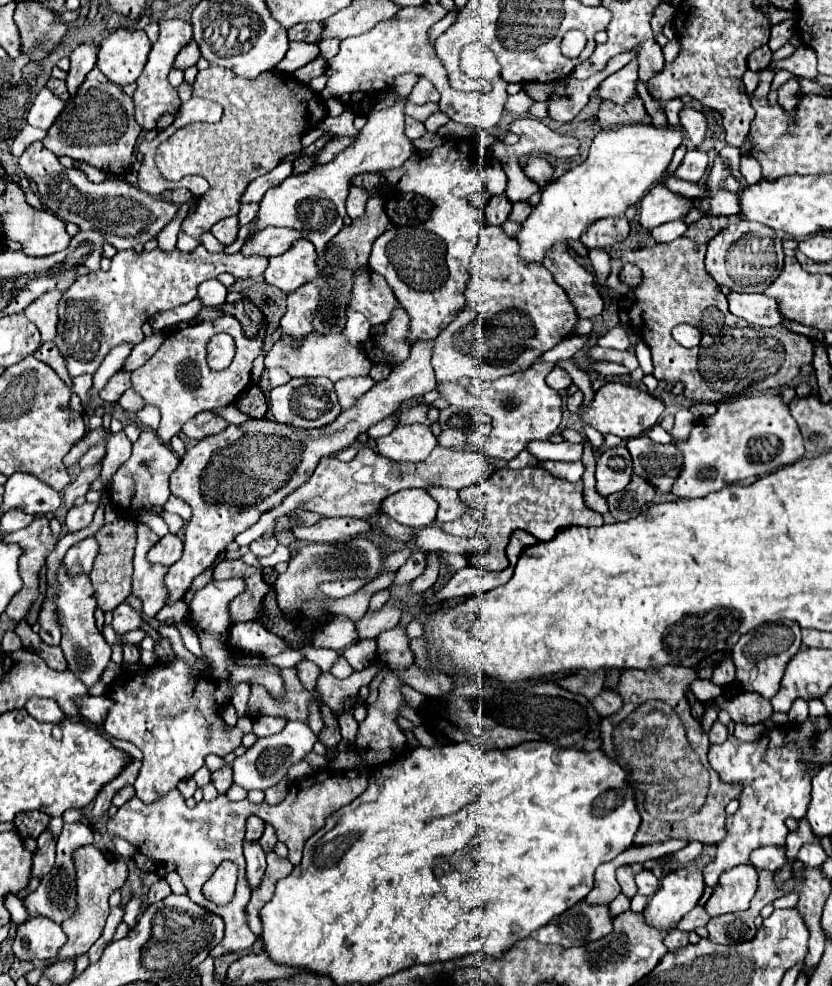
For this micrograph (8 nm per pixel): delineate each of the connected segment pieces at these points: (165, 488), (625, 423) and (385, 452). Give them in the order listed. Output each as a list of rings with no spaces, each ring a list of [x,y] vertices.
[[[151,429],[141,431],[139,439],[133,443],[131,457],[113,475],[113,485],[109,495],[113,505],[119,507],[117,511],[135,519],[139,517],[139,513],[149,511],[153,505],[165,505],[165,501],[171,495],[169,475],[177,469],[177,465],[179,465],[179,457],[167,445],[161,445],[161,441],[155,437],[155,431]]]
[[[605,383],[601,389],[595,391],[593,403],[579,409],[579,419],[585,425],[591,425],[593,429],[597,429],[601,435],[617,435],[627,441],[627,439],[645,435],[657,423],[663,409],[665,407],[657,397],[645,391],[639,391],[637,387],[629,387],[623,383]]]
[[[399,425],[389,435],[377,439],[377,451],[391,461],[425,461],[437,445],[427,425]]]

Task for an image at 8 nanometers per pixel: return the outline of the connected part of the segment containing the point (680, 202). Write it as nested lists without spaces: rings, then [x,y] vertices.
[[[657,183],[653,191],[649,191],[649,195],[645,195],[645,199],[641,201],[639,223],[647,229],[653,229],[667,221],[685,219],[691,209],[693,209],[693,199],[673,193],[665,185]]]

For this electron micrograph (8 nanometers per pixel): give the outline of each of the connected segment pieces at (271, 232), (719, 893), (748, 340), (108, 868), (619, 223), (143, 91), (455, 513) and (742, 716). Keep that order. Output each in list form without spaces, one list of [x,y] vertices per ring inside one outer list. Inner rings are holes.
[[[267,227],[265,231],[259,231],[241,247],[241,253],[245,255],[265,255],[275,257],[285,253],[295,241],[299,241],[303,235],[295,229],[279,229],[279,227]]]
[[[751,863],[725,871],[713,889],[713,895],[705,903],[709,917],[745,911],[757,891],[757,879],[757,869]]]
[[[679,237],[671,243],[645,247],[645,249],[637,249],[637,251],[611,249],[609,255],[611,255],[611,275],[607,279],[607,285],[613,291],[619,291],[619,293],[627,293],[627,291],[635,293],[637,301],[629,311],[631,327],[633,327],[633,331],[639,333],[639,337],[651,349],[655,379],[657,381],[667,381],[667,383],[673,383],[673,385],[683,383],[685,385],[683,395],[687,399],[697,401],[697,403],[721,403],[725,399],[749,395],[753,391],[757,391],[757,393],[773,391],[773,389],[777,391],[777,389],[789,385],[799,375],[799,369],[805,363],[811,363],[813,345],[811,345],[809,337],[797,335],[797,333],[789,331],[783,325],[777,325],[777,327],[771,327],[771,329],[753,327],[753,325],[745,323],[745,319],[737,319],[735,315],[729,313],[725,295],[721,293],[719,285],[713,281],[713,277],[707,273],[707,269],[703,265],[705,245],[693,243],[687,237]],[[625,263],[633,263],[641,269],[641,283],[637,287],[629,287],[619,279],[619,273],[621,273]],[[679,323],[689,323],[689,325],[699,327],[703,331],[701,345],[697,345],[693,349],[683,349],[681,345],[677,345],[675,339],[671,337],[671,329]]]
[[[87,845],[85,853],[83,849],[75,855],[75,867],[77,867],[77,915],[73,915],[73,919],[69,919],[67,923],[63,923],[63,931],[67,935],[67,943],[61,949],[59,959],[75,959],[83,953],[89,951],[89,947],[101,937],[103,927],[105,927],[105,919],[109,915],[109,895],[117,889],[123,887],[123,883],[127,881],[127,863],[121,859],[121,863],[117,863],[117,867],[113,867],[105,855],[93,847]]]
[[[605,217],[591,223],[585,235],[581,235],[581,243],[587,249],[605,249],[625,241],[629,235],[629,221],[625,217]]]
[[[183,19],[159,21],[159,27],[161,27],[159,41],[153,45],[153,49],[151,49],[151,53],[148,55],[145,69],[143,69],[143,73],[137,79],[137,91],[133,95],[133,101],[135,101],[135,119],[137,119],[137,123],[141,125],[143,131],[155,129],[157,119],[163,113],[175,113],[179,109],[181,101],[177,97],[177,89],[173,89],[169,85],[167,75],[169,75],[169,71],[173,67],[173,61],[175,61],[177,53],[193,39],[192,27],[187,21],[183,21]]]
[[[429,487],[429,495],[439,503],[437,511],[437,523],[447,523],[459,519],[463,513],[467,513],[467,505],[459,499],[457,491],[443,489],[443,487]]]
[[[739,693],[733,699],[719,697],[713,703],[709,703],[707,707],[721,707],[731,715],[733,723],[745,723],[745,725],[763,723],[773,713],[771,703],[753,693]]]

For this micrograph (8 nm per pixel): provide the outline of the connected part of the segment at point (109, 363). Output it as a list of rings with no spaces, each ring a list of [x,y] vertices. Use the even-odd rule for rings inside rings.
[[[121,343],[117,347],[113,347],[113,351],[109,351],[109,355],[105,357],[105,361],[101,363],[101,367],[97,369],[97,373],[93,375],[93,389],[91,389],[91,395],[97,395],[97,391],[101,391],[101,387],[109,381],[109,377],[119,371],[125,363],[125,359],[129,357],[133,345],[131,343]]]

